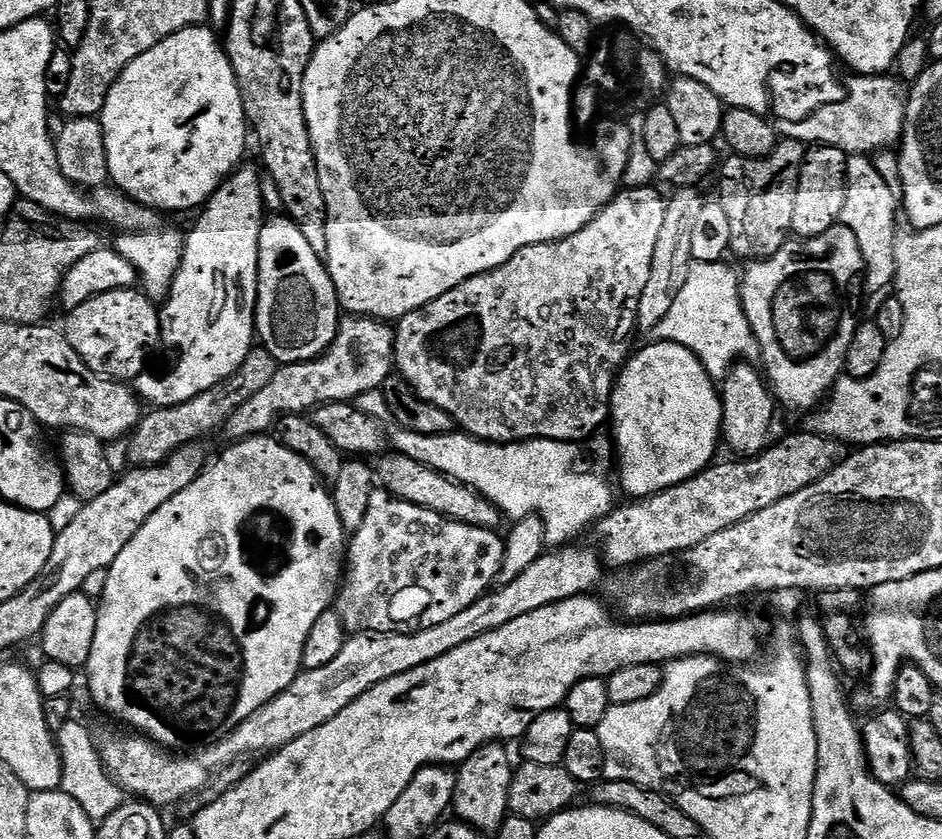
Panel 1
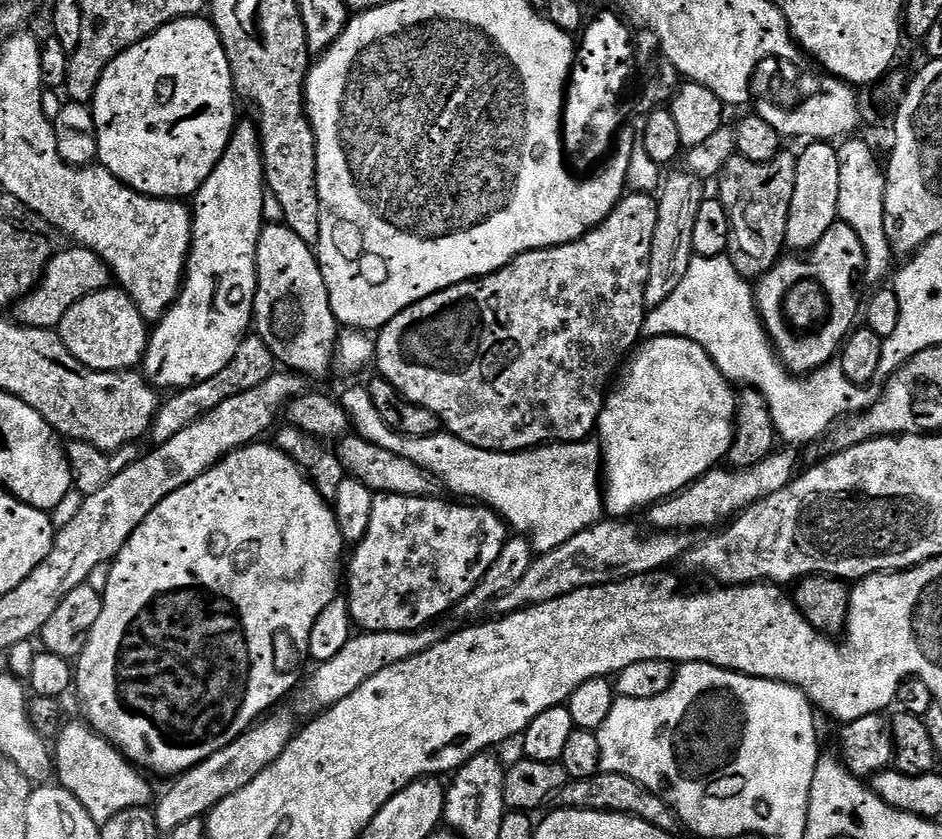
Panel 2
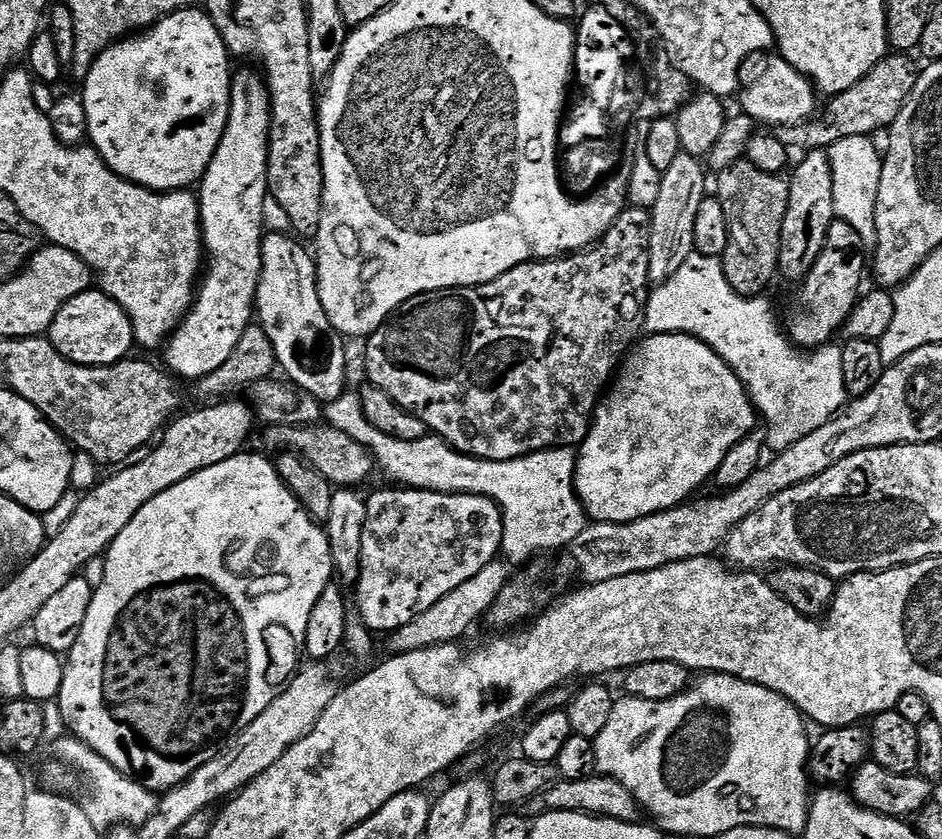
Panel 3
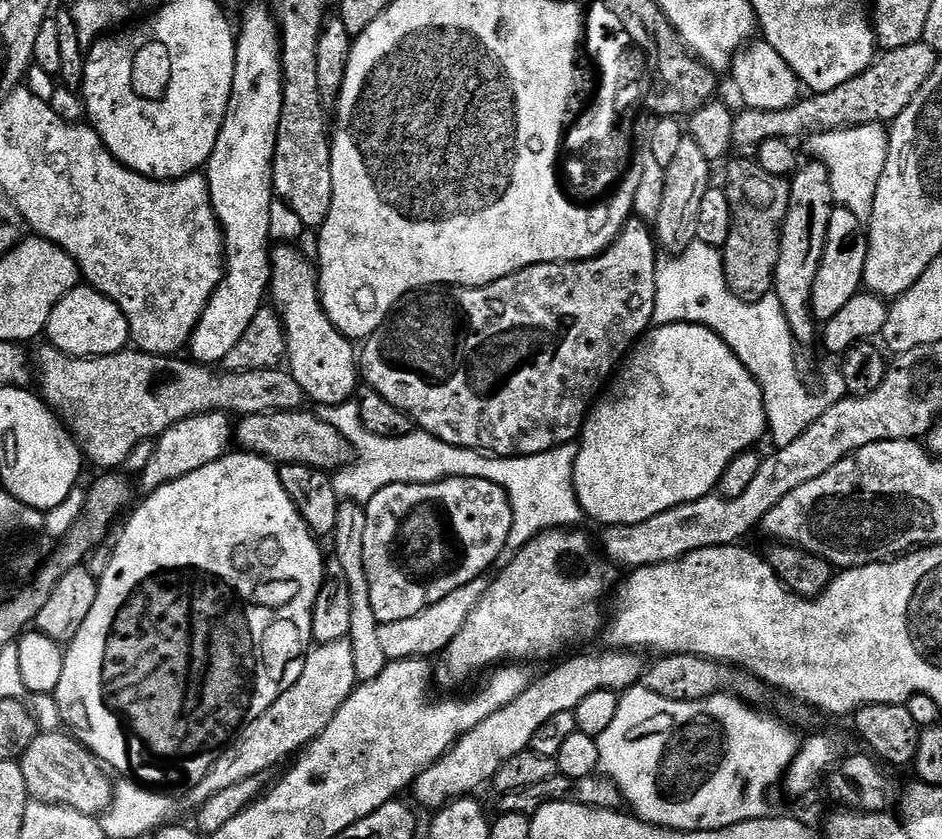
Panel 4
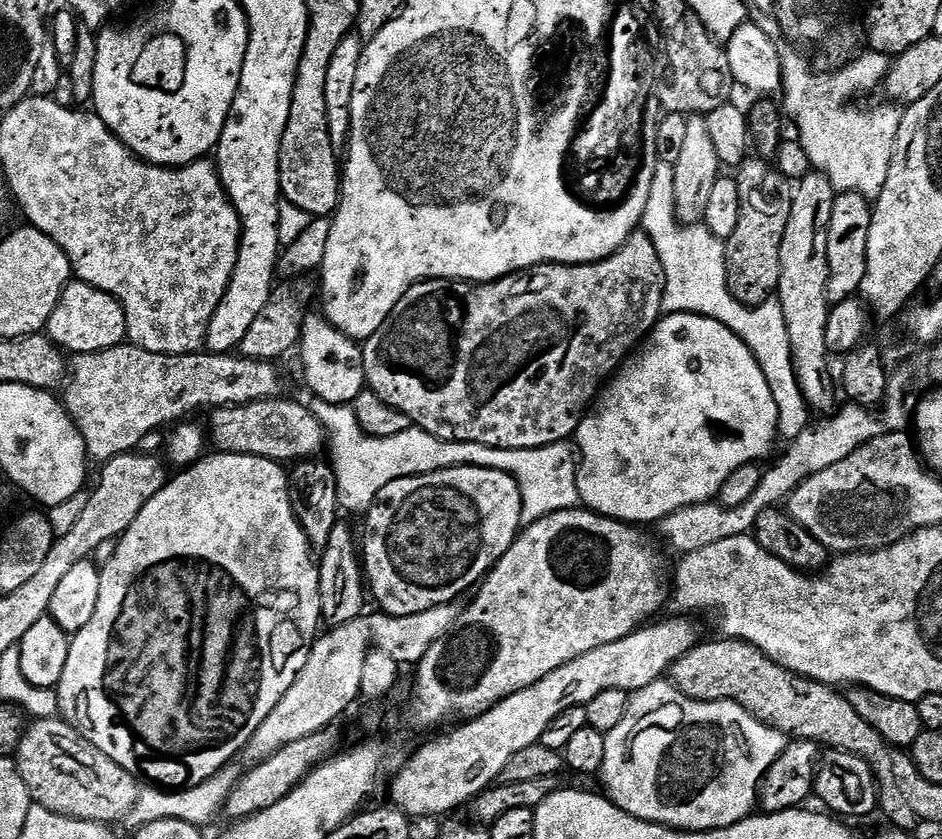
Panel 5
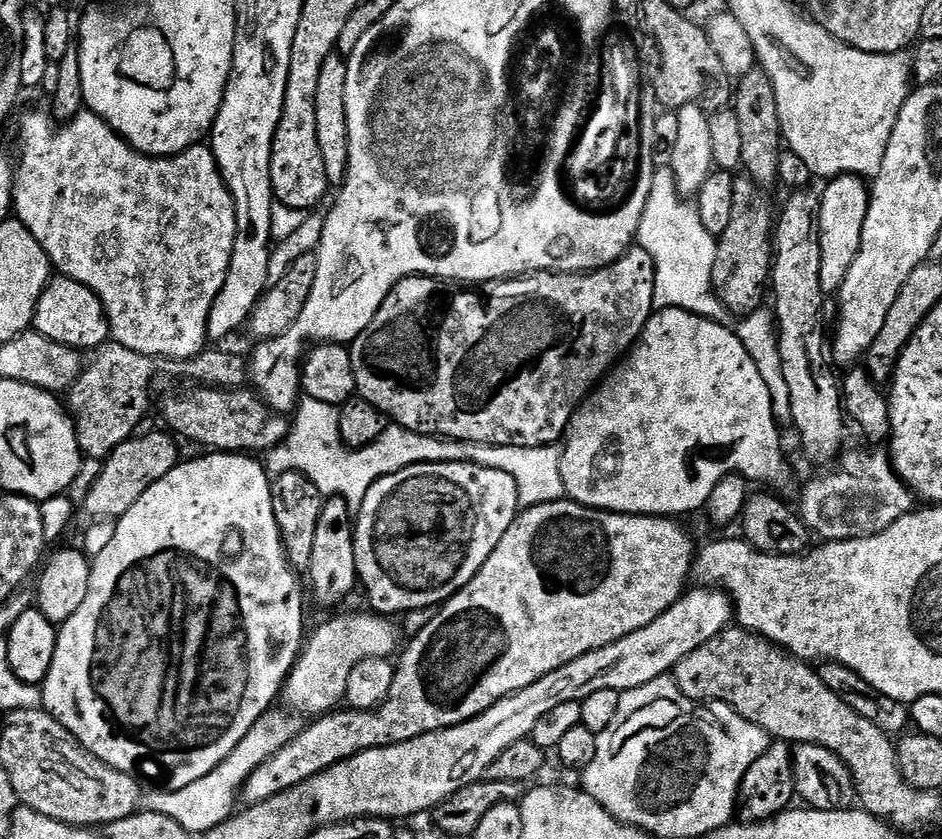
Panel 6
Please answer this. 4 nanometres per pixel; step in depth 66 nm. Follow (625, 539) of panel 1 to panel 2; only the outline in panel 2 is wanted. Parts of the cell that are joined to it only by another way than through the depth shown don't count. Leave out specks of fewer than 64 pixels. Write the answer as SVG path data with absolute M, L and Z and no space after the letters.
M773 451L772 455L752 468L735 470L729 470L724 466L713 468L711 472L699 476L695 482L683 488L675 496L669 496L667 500L662 500L647 509L646 517L648 516L649 522L652 523L649 525L657 532L679 532L693 530L692 528L708 528L719 520L731 521L751 504L758 500L765 500L770 494L782 490L796 479L798 469L796 469L796 456L792 453L795 451L780 451Z

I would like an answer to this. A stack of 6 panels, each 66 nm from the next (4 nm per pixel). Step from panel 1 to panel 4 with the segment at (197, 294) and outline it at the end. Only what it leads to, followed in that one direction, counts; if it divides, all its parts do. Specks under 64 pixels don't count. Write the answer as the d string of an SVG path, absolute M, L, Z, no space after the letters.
M256 4L245 10L244 25L238 28L232 97L218 142L206 165L212 209L224 233L226 267L223 280L192 331L191 359L205 366L219 365L226 354L238 346L238 338L246 334L246 326L250 326L254 314L258 314L265 303L270 288L272 261L268 231L272 228L274 201L272 159L283 105L282 33L273 9L271 12Z

